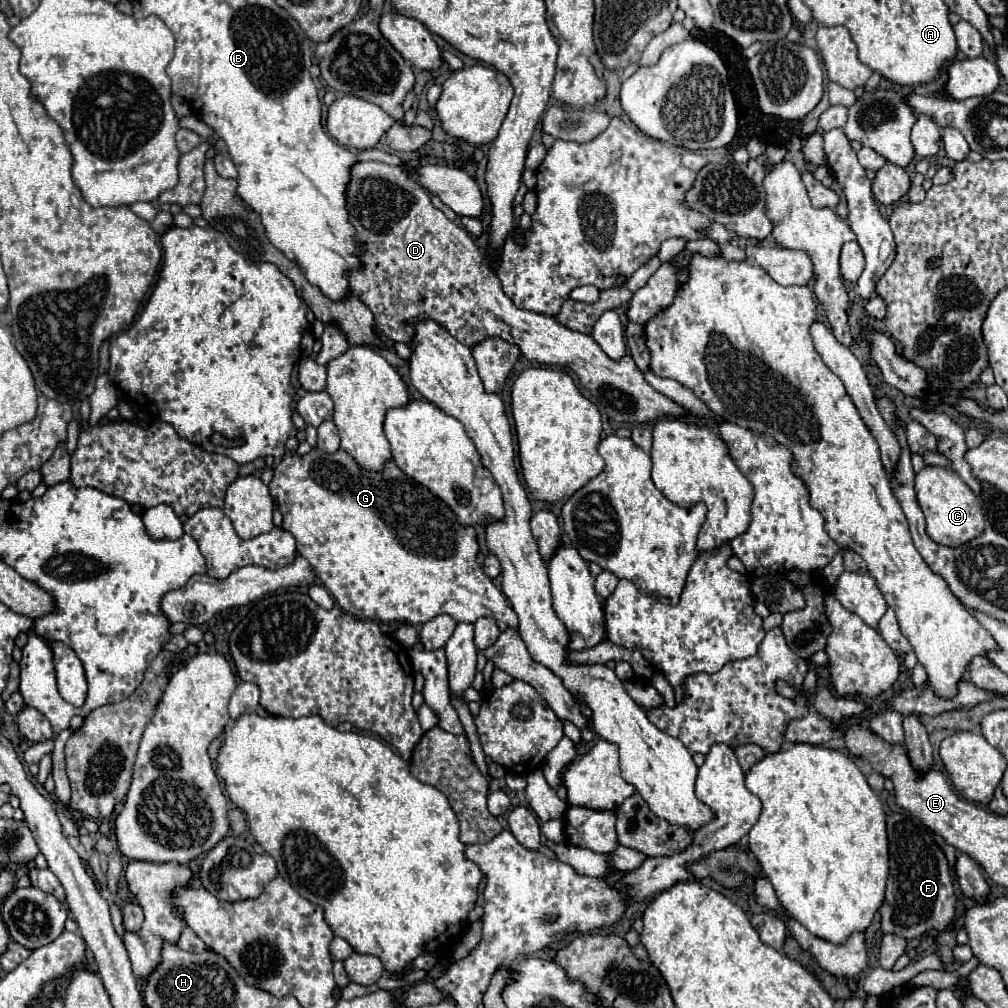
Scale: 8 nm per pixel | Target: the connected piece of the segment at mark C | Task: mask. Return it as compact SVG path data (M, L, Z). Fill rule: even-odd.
M925 467L915 475L917 501L927 519L929 537L947 547L961 547L981 535L985 527L985 515L979 497L963 483L963 479L947 467Z

